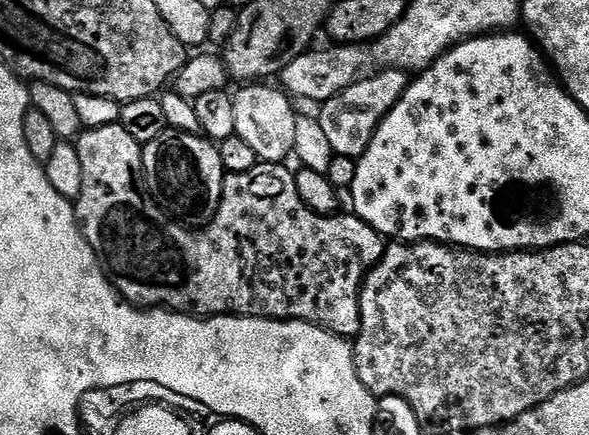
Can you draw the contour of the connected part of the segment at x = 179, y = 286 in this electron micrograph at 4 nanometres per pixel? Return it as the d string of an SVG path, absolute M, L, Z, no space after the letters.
M119 124L114 126L103 126L102 128L94 128L93 130L85 129L80 137L75 139L74 145L78 152L78 160L82 160L82 192L80 197L75 199L74 205L76 208L76 219L80 221L80 230L84 234L85 240L90 244L90 248L99 257L101 263L106 267L106 273L109 279L115 280L114 285L120 291L124 301L132 303L136 308L163 308L171 310L178 314L190 314L193 316L247 316L249 318L283 318L285 320L295 320L297 322L315 322L323 330L330 330L334 334L339 334L341 338L348 340L357 334L360 330L360 288L364 285L364 276L376 265L376 262L381 258L386 249L385 239L374 228L370 228L370 224L366 224L362 219L356 217L355 213L337 212L335 214L316 214L310 208L306 208L306 204L302 204L302 200L298 196L298 188L296 187L296 175L290 169L287 170L287 165L277 164L274 162L265 162L257 164L251 172L242 172L241 174L228 174L224 180L222 188L222 200L218 212L212 217L212 221L203 228L189 228L187 225L181 224L179 221L173 220L161 207L158 205L155 197L149 196L142 189L144 181L144 165L142 164L142 156L144 155L142 144L138 140L134 140L134 136L130 136L130 132L126 132L126 128L122 128Z

